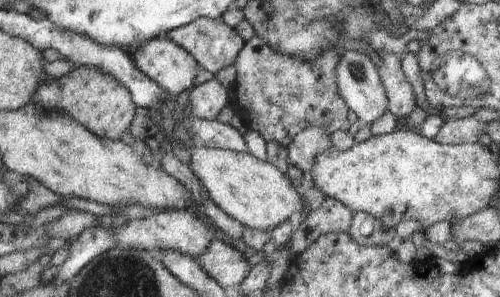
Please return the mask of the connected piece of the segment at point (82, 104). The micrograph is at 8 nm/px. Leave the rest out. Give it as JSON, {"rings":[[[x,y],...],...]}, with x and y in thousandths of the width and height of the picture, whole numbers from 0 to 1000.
{"rings":[[[156,222],[120,263],[100,259],[94,276],[80,276],[74,300],[74,357],[82,377],[124,370],[188,455],[222,471],[240,471],[274,364],[252,290],[196,222]]]}

